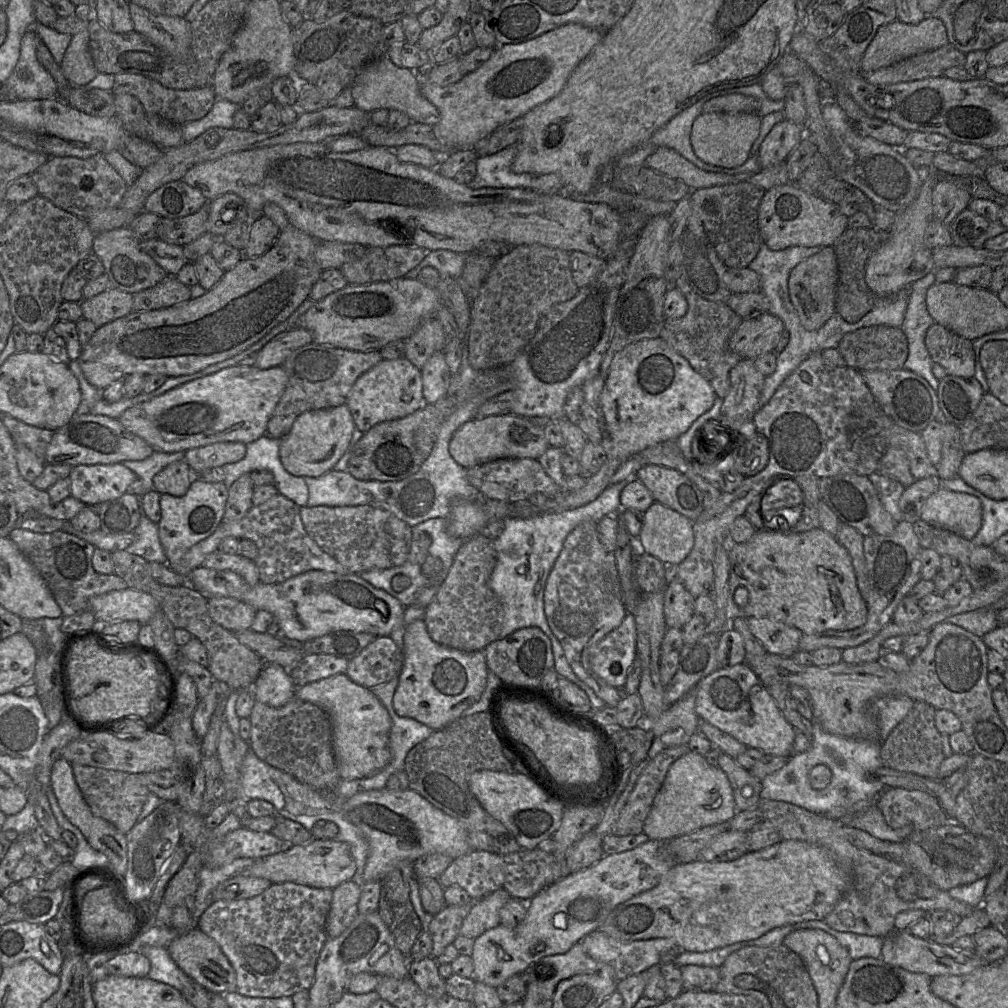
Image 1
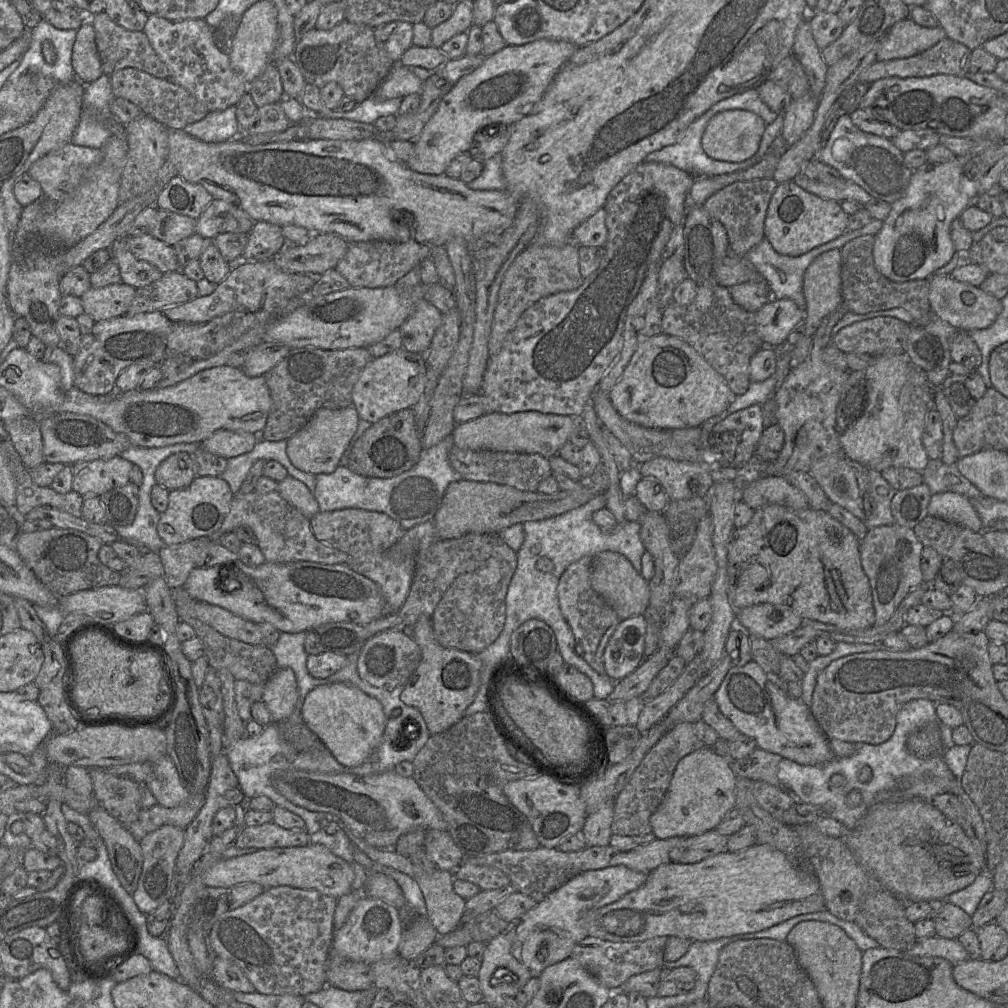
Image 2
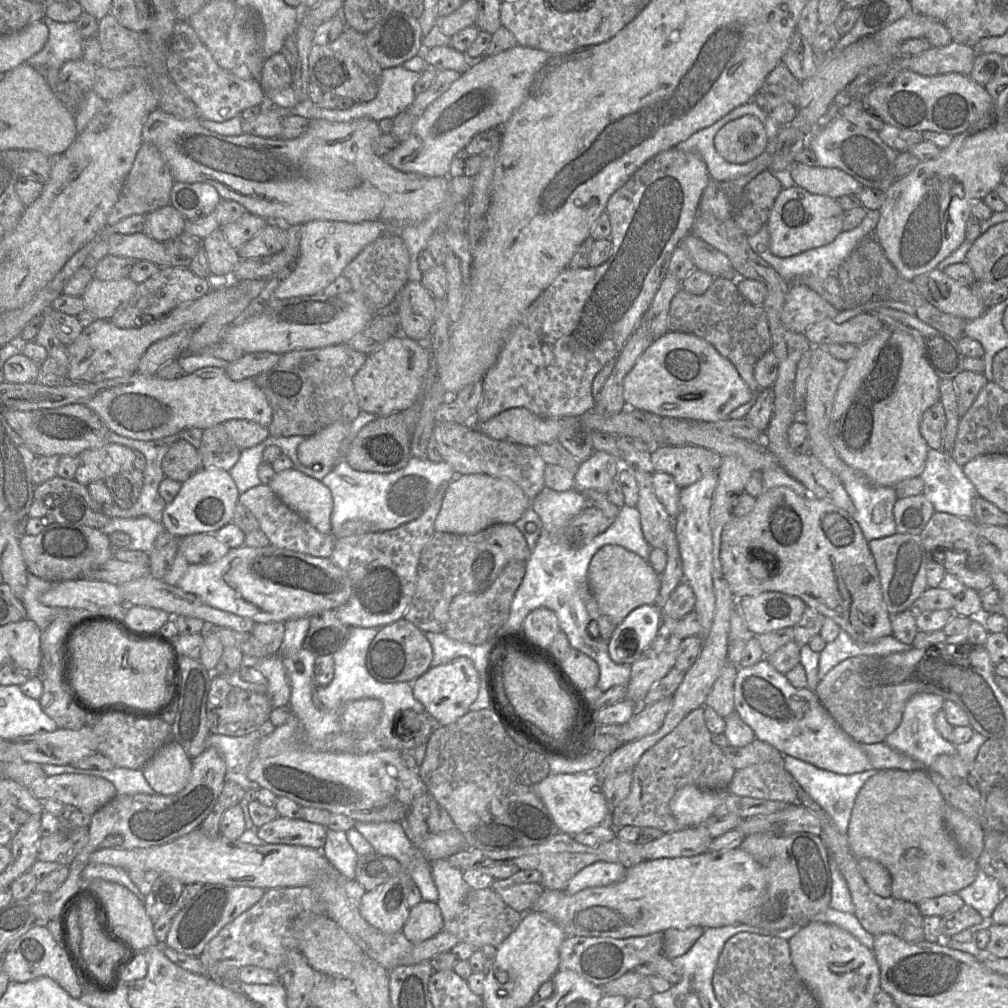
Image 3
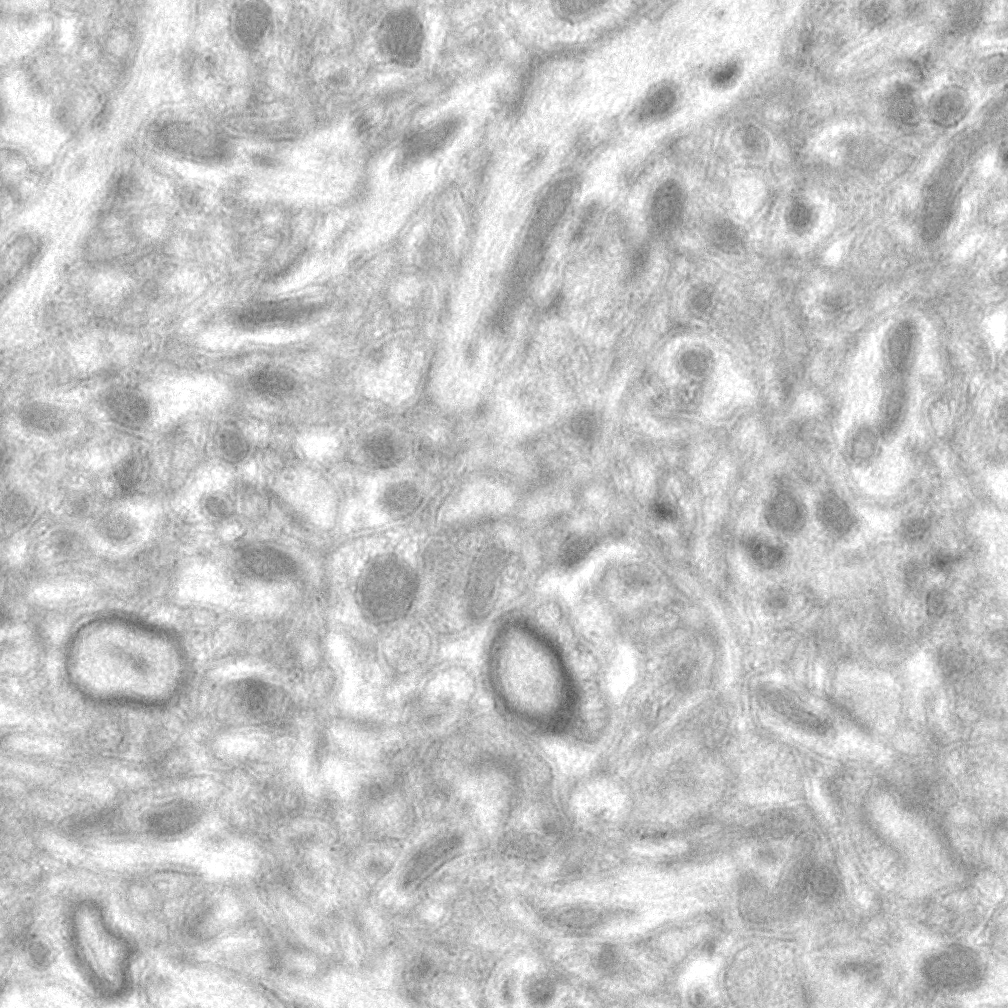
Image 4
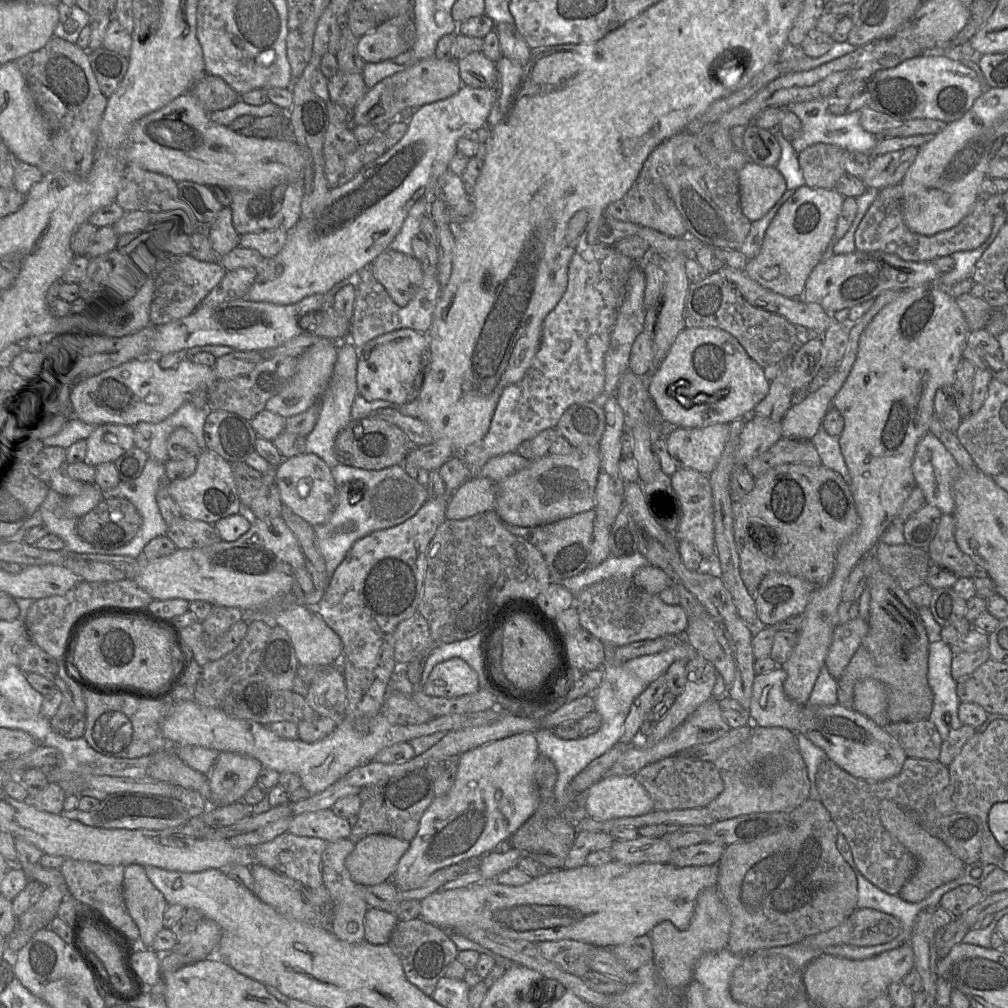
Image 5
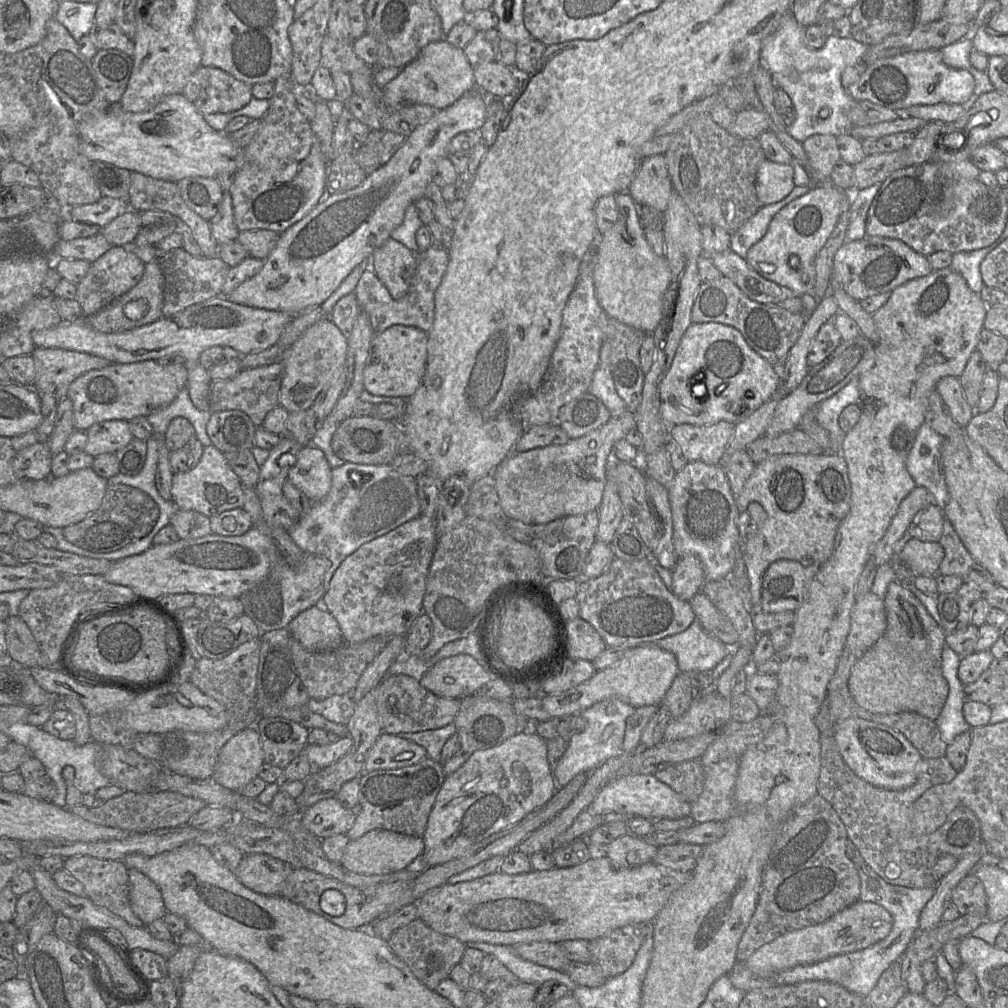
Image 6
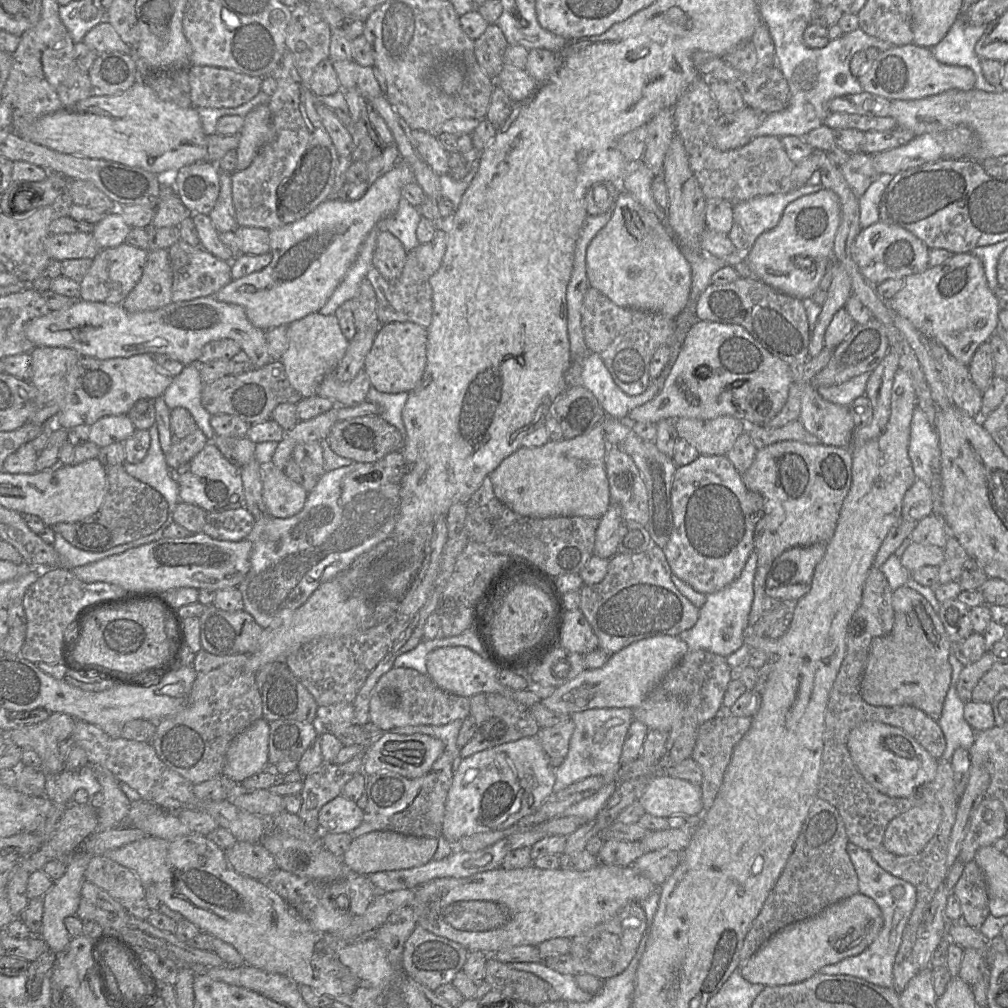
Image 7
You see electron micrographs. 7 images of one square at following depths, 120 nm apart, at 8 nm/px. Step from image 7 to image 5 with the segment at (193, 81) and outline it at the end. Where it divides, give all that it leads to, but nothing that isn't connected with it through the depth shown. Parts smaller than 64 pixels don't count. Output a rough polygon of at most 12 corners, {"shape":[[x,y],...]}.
{"shape":[[206,74],[188,93],[208,112],[227,109],[240,94]]}

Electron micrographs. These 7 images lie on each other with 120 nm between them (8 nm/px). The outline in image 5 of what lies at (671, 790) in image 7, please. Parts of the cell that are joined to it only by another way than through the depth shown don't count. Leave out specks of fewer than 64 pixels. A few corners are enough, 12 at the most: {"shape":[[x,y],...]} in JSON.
{"shape":[[603,776],[584,791],[595,820],[653,810],[631,776]]}

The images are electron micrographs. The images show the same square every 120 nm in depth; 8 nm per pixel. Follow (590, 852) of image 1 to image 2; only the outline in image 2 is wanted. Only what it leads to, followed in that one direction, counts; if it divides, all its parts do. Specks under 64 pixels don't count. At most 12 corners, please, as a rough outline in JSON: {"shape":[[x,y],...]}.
{"shape":[[614,801],[588,814],[586,847],[609,845]]}

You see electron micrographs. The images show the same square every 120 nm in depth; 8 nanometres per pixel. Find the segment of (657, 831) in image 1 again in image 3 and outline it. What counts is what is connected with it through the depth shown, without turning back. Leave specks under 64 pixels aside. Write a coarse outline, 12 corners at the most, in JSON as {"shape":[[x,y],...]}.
{"shape":[[729,788],[679,789],[670,810],[680,829],[704,824]]}

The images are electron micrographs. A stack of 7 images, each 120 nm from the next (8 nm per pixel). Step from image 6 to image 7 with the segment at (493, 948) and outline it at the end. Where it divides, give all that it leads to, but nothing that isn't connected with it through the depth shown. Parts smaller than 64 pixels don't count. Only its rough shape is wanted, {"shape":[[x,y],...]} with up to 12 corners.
{"shape":[[544,962],[505,963],[549,983],[565,1002],[587,1002],[571,974],[561,974]]}

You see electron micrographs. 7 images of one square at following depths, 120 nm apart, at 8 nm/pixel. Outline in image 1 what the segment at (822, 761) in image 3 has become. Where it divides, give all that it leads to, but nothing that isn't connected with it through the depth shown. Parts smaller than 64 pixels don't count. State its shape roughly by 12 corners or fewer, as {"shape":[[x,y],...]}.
{"shape":[[746,664],[696,685],[695,710],[747,747],[789,758],[797,730]]}

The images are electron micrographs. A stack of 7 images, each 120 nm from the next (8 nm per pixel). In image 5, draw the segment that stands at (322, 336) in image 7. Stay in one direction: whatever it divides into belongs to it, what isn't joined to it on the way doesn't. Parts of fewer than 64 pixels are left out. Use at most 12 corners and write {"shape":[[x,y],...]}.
{"shape":[[320,337],[265,410],[287,419],[317,404],[340,341]]}

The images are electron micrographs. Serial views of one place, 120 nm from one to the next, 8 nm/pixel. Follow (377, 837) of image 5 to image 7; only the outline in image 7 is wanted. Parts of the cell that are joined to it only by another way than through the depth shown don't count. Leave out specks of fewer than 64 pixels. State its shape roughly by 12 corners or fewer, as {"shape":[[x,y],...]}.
{"shape":[[371,831],[341,858],[351,873],[422,866],[438,838]]}

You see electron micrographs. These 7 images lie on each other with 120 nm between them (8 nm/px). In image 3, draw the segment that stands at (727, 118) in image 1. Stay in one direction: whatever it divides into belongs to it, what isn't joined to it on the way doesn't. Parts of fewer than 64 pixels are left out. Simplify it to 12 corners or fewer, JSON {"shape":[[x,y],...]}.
{"shape":[[749,115],[728,122],[714,138],[735,164],[759,157],[763,124]]}

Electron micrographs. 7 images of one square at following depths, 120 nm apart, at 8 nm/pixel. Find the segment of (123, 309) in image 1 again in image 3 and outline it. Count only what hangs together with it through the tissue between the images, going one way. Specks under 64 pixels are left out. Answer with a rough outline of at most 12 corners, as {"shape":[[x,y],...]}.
{"shape":[[130,277],[93,278],[82,299],[96,319],[108,319],[137,291]]}

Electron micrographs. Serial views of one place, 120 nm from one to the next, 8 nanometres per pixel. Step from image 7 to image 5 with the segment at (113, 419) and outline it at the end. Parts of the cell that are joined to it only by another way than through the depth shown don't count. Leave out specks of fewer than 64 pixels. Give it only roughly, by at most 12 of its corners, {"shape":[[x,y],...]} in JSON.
{"shape":[[102,424],[86,439],[96,467],[134,446],[133,426]]}

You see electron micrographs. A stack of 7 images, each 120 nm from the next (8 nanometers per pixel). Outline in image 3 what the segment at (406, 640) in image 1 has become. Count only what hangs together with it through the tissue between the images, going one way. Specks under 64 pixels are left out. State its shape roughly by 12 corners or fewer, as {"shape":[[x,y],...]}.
{"shape":[[465,657],[431,667],[414,698],[448,725],[477,697],[479,676]]}

